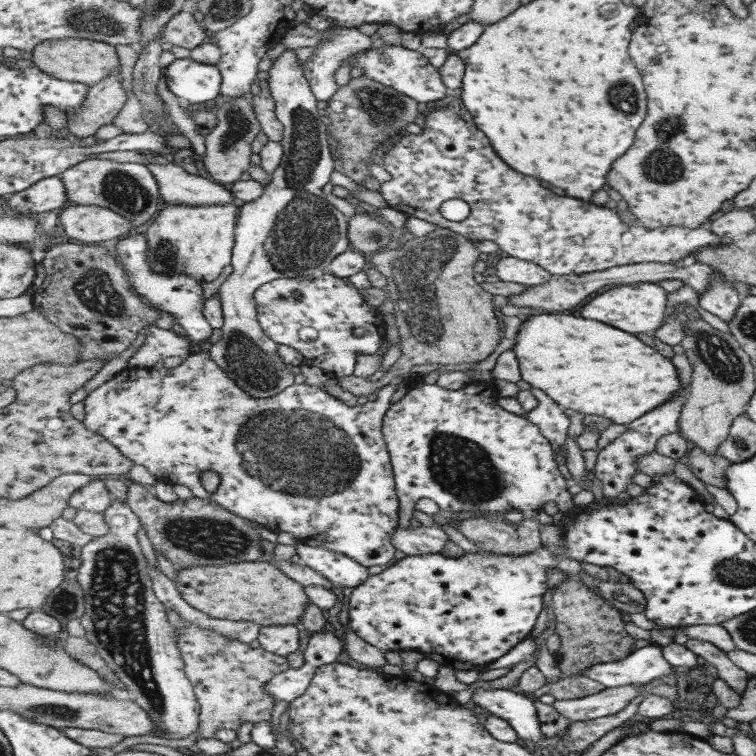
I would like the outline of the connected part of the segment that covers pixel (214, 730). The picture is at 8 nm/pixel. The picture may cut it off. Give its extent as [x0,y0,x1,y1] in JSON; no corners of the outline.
[177,620,290,738]

